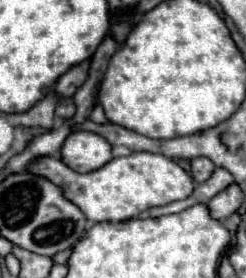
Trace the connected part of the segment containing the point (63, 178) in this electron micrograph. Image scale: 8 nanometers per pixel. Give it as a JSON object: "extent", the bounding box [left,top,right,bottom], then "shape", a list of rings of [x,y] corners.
{"extent":[29,152,195,222],"shape":[[[131,152],[129,156],[113,158],[111,162],[89,174],[77,174],[71,168],[67,168],[61,160],[45,156],[37,158],[31,164],[29,172],[45,176],[57,186],[61,186],[65,196],[73,204],[77,204],[89,220],[95,222],[121,222],[135,218],[147,208],[165,206],[175,200],[185,200],[195,188],[193,176],[187,174],[177,162],[169,160],[163,154],[151,152]]]}

